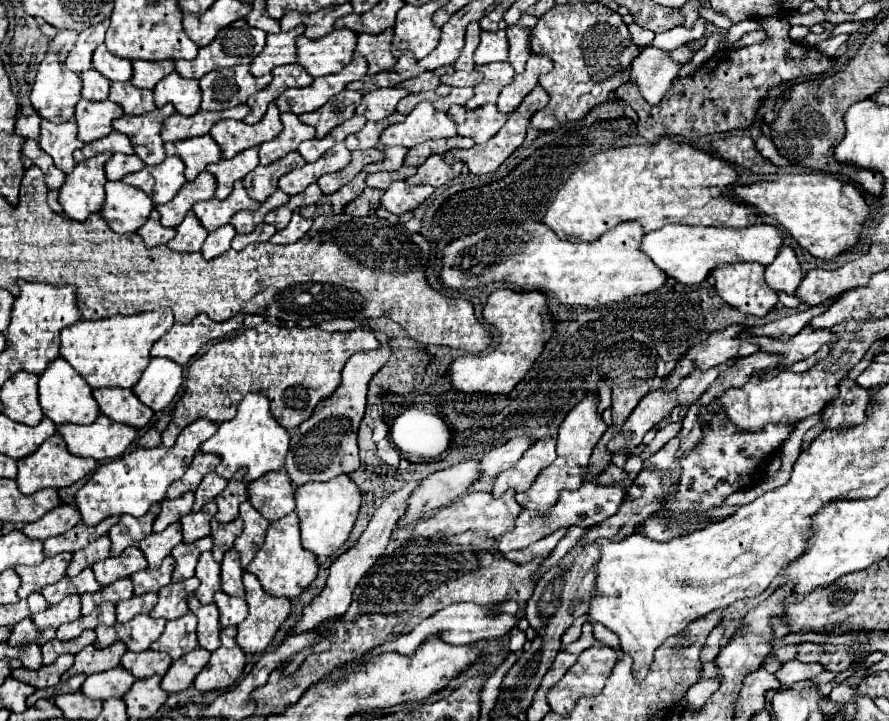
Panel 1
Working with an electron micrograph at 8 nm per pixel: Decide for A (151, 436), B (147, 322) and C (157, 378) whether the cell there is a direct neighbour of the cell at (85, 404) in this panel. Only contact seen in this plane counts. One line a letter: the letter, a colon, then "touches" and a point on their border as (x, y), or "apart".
A: apart
B: touches (77, 371)
C: apart

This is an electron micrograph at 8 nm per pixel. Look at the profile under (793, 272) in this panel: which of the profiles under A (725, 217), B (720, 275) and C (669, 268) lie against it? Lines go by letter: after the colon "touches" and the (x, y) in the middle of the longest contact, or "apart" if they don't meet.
A: apart
B: touches (767, 283)
C: touches (774, 256)

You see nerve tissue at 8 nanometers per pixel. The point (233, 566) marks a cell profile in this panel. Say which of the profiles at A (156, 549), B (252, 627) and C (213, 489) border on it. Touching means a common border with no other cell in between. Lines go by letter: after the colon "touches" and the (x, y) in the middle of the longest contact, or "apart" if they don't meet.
A: apart
B: touches (243, 584)
C: apart

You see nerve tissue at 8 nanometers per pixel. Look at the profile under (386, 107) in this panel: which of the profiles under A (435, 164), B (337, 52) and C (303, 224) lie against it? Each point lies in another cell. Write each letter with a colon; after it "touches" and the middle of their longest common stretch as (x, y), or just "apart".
A: apart
B: apart
C: apart

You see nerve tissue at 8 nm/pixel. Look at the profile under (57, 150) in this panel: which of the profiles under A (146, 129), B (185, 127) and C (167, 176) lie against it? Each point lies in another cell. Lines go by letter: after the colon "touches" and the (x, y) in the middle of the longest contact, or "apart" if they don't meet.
A: apart
B: apart
C: apart

